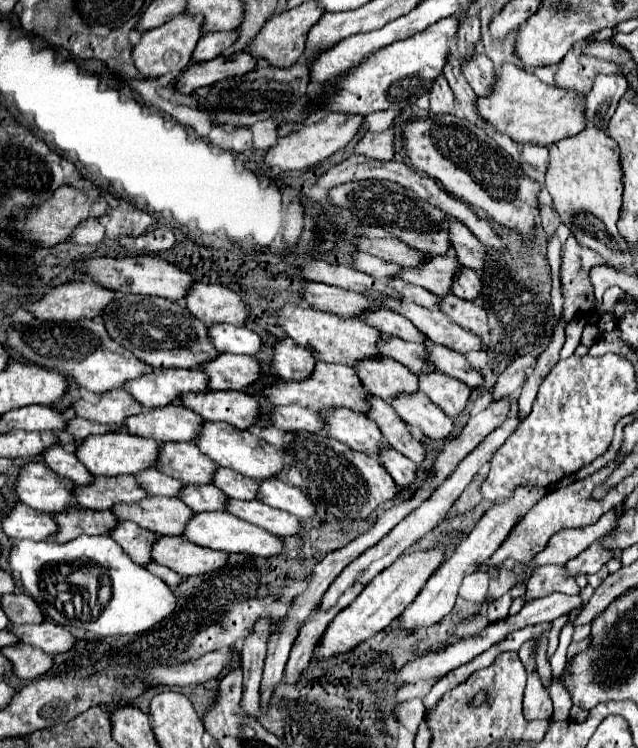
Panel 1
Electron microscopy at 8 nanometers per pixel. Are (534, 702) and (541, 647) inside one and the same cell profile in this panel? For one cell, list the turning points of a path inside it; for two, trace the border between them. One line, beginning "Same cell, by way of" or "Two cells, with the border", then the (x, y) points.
Two cells, with the border (535, 645), (535, 659), (537, 664), (538, 675), (540, 677), (542, 685), (545, 689), (548, 690)

